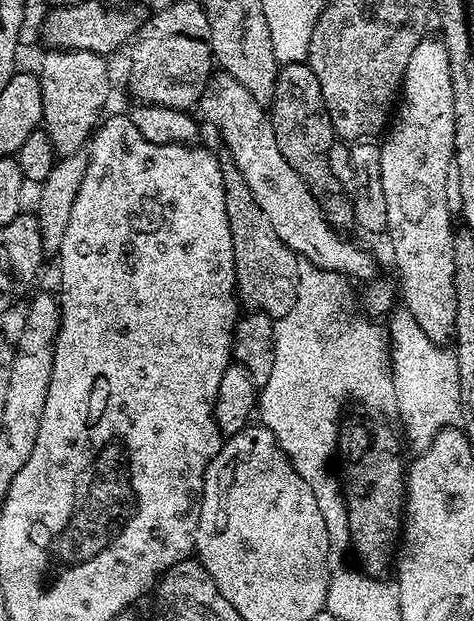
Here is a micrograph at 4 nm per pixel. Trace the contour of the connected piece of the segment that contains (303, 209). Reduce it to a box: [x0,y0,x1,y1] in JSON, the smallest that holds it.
[198,71,377,283]

